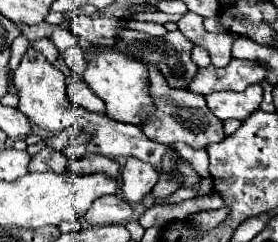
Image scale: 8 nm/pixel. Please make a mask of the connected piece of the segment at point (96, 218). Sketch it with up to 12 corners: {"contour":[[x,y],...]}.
{"contour":[[120,195],[92,203],[84,219],[110,225],[130,219],[132,205]]}

